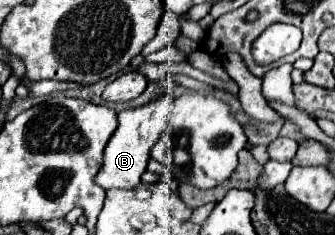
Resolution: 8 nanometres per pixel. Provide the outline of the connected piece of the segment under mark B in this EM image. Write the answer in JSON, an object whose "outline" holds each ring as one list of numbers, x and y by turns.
{"outline":[[166,92,144,106,118,112,118,128,104,150,104,166,96,176,98,186,110,190,110,188,134,188,140,184,140,176,146,172,146,164,150,158,150,148,162,136,162,130,166,130,168,116,172,112,172,102,174,96]]}

